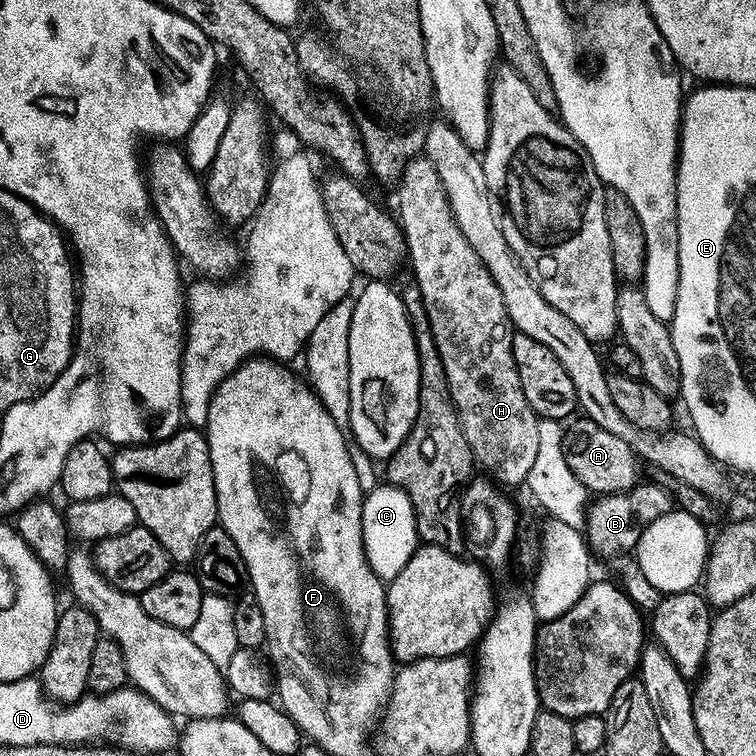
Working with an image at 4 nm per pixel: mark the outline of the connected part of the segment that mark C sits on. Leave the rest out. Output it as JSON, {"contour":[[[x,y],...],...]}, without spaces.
{"contour":[[[384,482],[365,495],[362,514],[363,550],[368,565],[380,580],[391,580],[402,576],[410,558],[420,546],[417,534],[416,511],[409,495],[400,487]]]}

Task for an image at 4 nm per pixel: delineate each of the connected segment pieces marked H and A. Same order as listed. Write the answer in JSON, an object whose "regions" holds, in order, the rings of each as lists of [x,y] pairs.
{"regions":[[[[409,160],[404,166],[404,177],[400,180],[398,191],[398,219],[404,231],[406,256],[416,275],[413,276],[414,283],[420,287],[430,330],[446,370],[446,380],[450,382],[450,396],[454,398],[466,442],[470,442],[472,459],[489,472],[485,473],[495,483],[501,486],[523,485],[530,474],[530,466],[534,466],[534,458],[538,458],[538,426],[541,417],[536,415],[530,402],[526,402],[526,394],[522,394],[522,382],[518,382],[518,366],[514,366],[512,349],[514,329],[502,298],[502,290],[498,290],[498,282],[494,282],[490,270],[486,270],[482,258],[478,258],[474,246],[466,242],[466,234],[462,234],[458,228],[442,178],[438,176],[438,170],[431,160]]],[[[580,418],[573,426],[572,432],[566,436],[566,451],[568,465],[580,482],[586,486],[592,494],[611,494],[613,492],[631,492],[637,484],[641,483],[641,461],[634,450],[622,442],[622,438],[610,434],[610,430],[604,430],[592,420]]]]}

